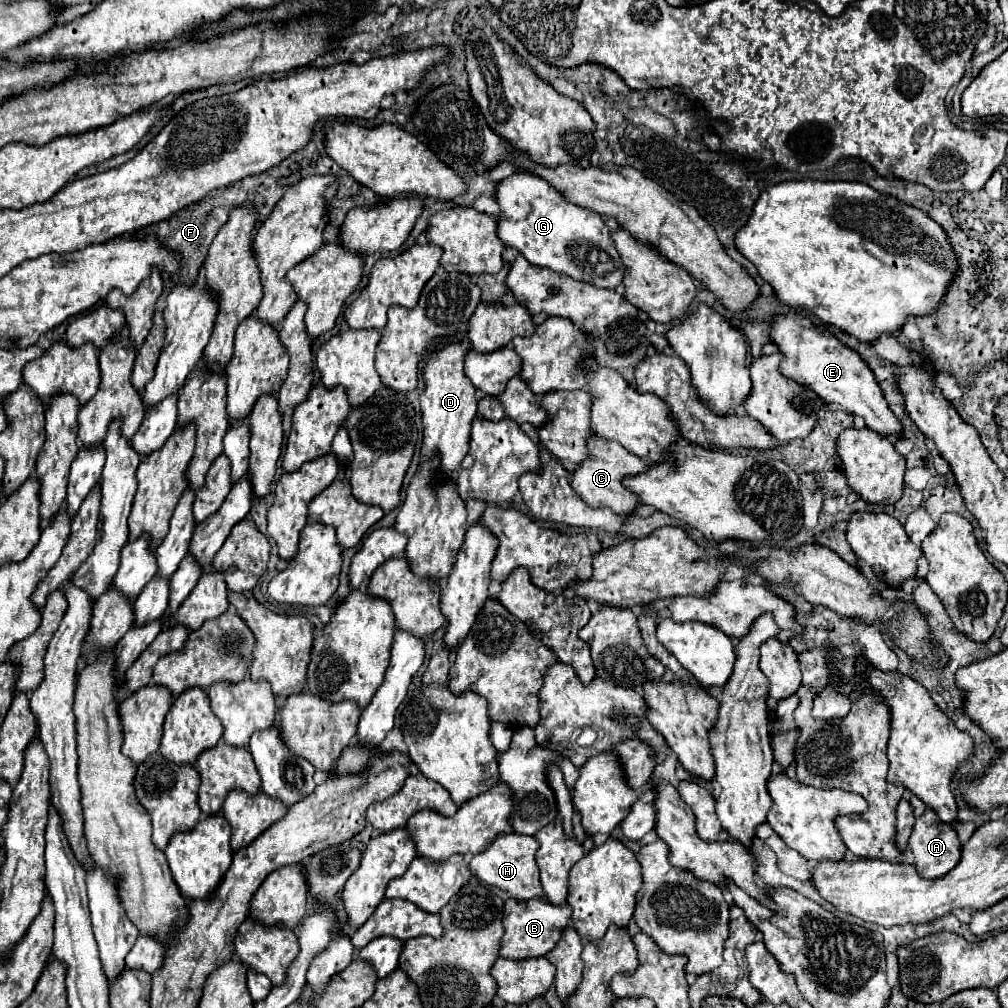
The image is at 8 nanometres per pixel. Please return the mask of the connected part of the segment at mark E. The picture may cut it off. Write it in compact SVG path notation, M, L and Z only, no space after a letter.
M788 312L776 314L774 322L770 324L770 340L784 356L780 362L780 372L786 378L796 380L798 384L814 390L826 404L840 404L846 412L862 416L870 430L882 436L900 436L902 424L888 408L882 390L874 378L874 372L858 356L858 352L842 344L832 332L812 324L808 316Z

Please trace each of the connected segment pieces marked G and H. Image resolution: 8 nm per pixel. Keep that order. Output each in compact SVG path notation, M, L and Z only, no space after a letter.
M516 172L500 180L494 198L500 206L498 238L516 248L534 266L562 272L598 288L614 288L622 282L624 264L600 214L566 202L548 182L528 172Z
M500 834L492 846L480 854L476 854L470 862L472 874L490 886L500 898L520 898L520 900L530 900L530 898L542 898L544 890L540 886L540 870L536 864L536 850L538 850L538 840L534 836L526 834Z

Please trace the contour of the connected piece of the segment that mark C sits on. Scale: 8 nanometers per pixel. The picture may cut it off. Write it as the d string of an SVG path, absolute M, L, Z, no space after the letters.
M590 438L588 448L592 456L580 464L580 470L572 472L572 488L576 490L576 494L582 496L588 502L588 506L606 506L606 508L612 508L616 514L634 514L636 508L640 506L640 498L634 496L632 490L628 490L622 484L622 480L646 472L650 464L630 454L624 446L612 440Z

